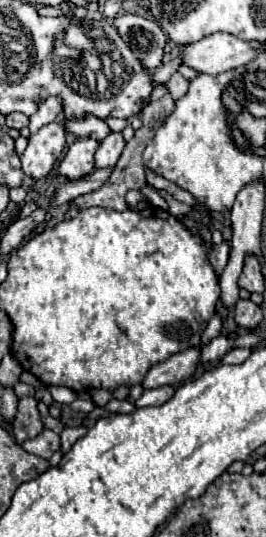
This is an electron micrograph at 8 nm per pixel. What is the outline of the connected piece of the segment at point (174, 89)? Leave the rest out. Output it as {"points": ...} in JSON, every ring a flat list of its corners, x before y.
{"points":[[173,73,173,77,167,83,167,89,169,89,173,99,181,99,185,95,187,87,189,87,189,81,183,75,179,75,179,73]]}

